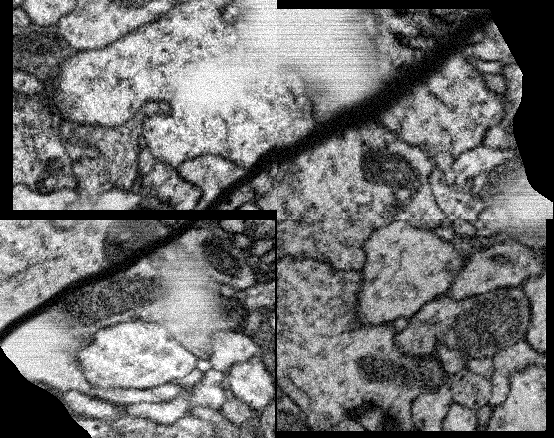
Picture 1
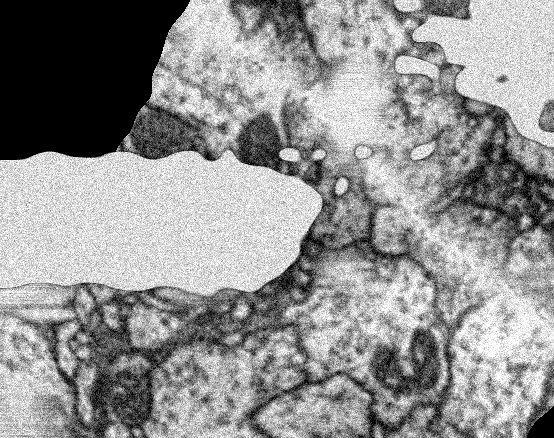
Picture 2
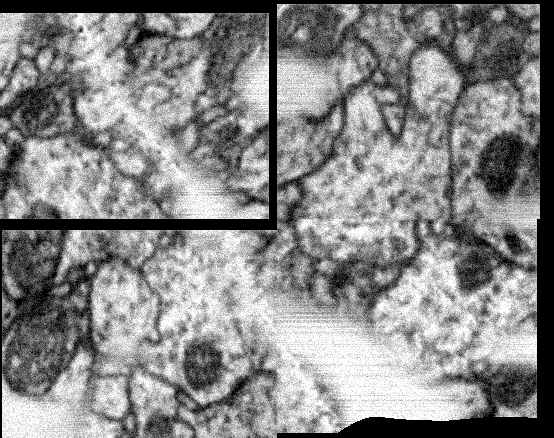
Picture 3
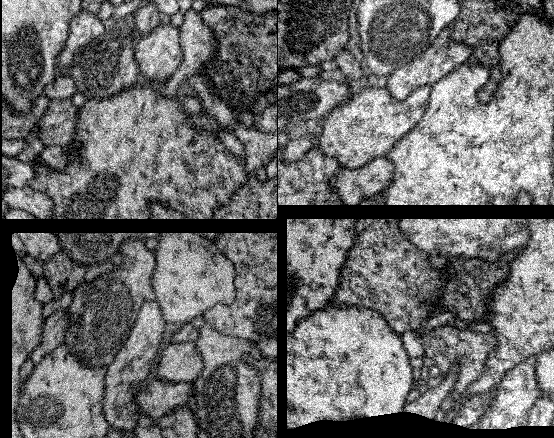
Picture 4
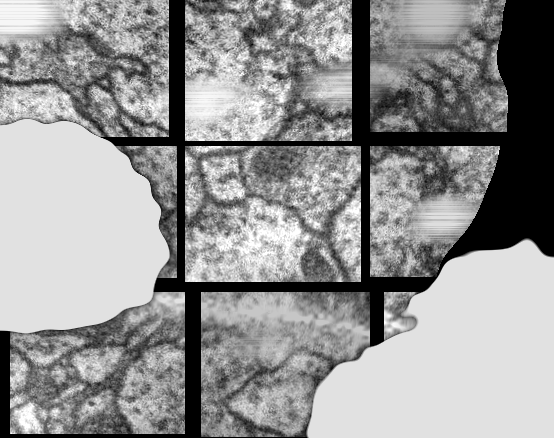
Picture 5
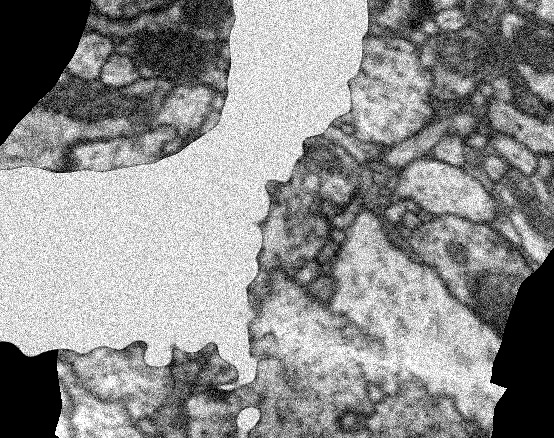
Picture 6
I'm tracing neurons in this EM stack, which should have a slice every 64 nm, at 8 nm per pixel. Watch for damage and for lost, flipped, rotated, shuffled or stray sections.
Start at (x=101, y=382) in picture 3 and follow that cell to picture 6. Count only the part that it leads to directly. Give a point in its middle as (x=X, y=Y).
(x=117, y=71)

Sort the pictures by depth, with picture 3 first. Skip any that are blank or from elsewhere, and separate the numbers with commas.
3, 4, 1, 2, 5, 6

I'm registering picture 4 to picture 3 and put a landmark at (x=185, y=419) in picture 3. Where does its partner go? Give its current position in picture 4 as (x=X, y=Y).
(x=248, y=374)

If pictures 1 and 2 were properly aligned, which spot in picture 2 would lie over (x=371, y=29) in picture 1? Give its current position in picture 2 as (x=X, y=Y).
(x=548, y=218)

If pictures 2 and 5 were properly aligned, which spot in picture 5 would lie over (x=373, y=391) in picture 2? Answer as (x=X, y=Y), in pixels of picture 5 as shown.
(x=333, y=353)

